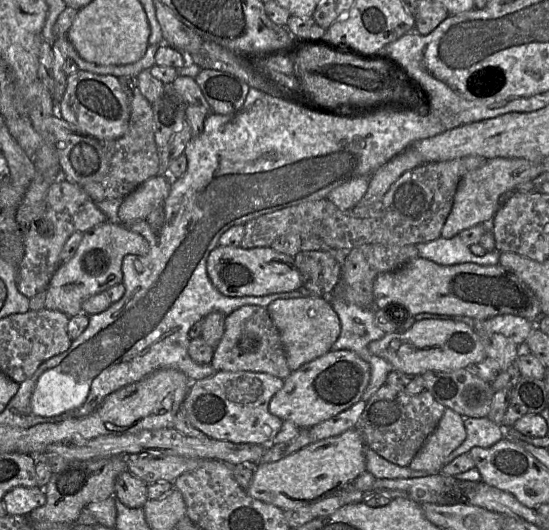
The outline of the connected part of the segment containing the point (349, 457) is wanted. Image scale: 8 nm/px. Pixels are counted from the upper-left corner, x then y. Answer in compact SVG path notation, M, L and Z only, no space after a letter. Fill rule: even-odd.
M355 429L321 439L278 461L257 465L246 492L283 511L311 506L329 496L336 496L347 483L366 471L365 448Z

